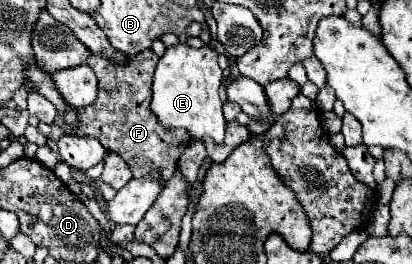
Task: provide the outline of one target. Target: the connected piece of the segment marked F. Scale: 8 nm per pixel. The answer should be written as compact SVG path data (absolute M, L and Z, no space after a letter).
M150 49L128 57L126 65L118 65L102 55L92 55L88 65L98 77L98 97L94 103L78 109L78 131L82 137L96 137L100 143L124 157L134 177L144 177L150 171L160 171L168 181L174 175L176 163L184 149L190 145L186 131L166 131L150 111L150 87L158 55Z

